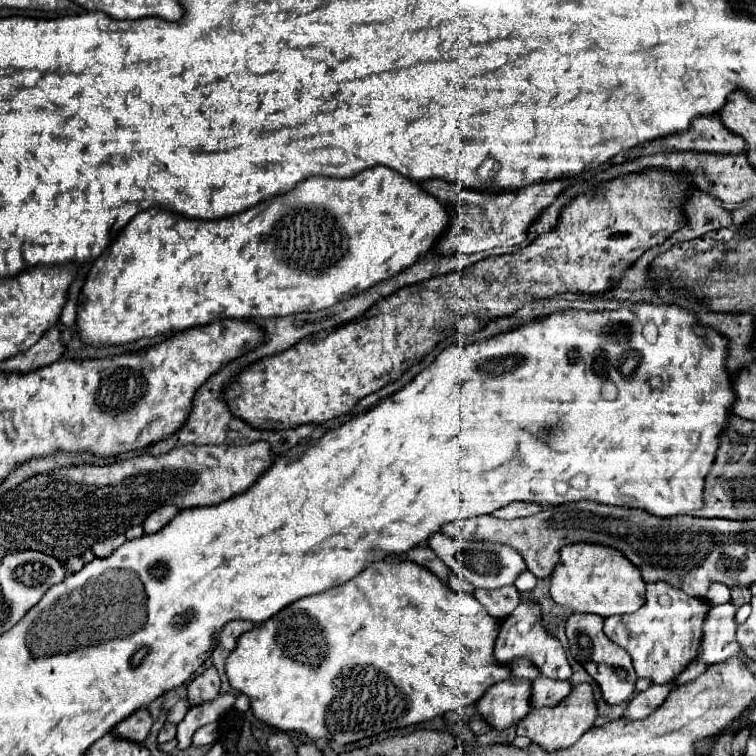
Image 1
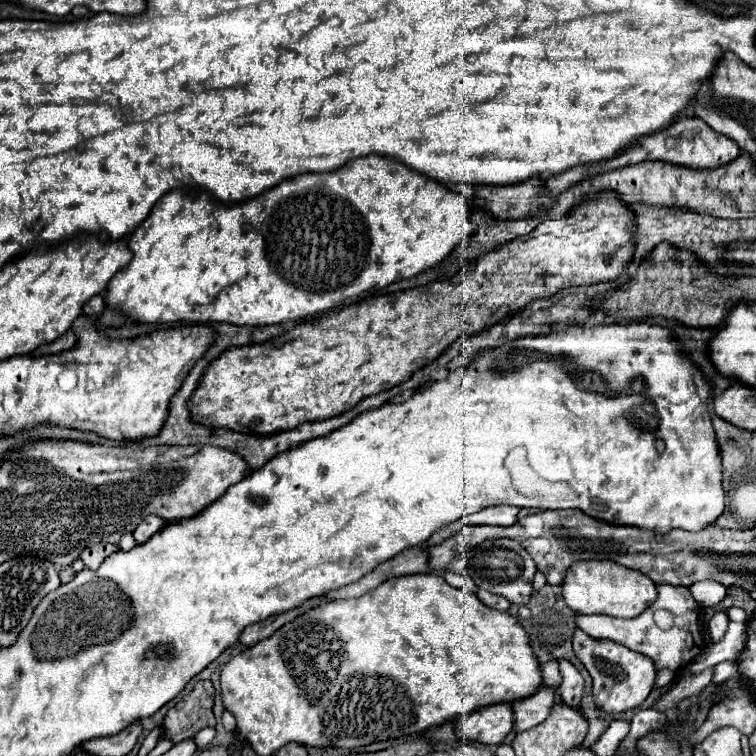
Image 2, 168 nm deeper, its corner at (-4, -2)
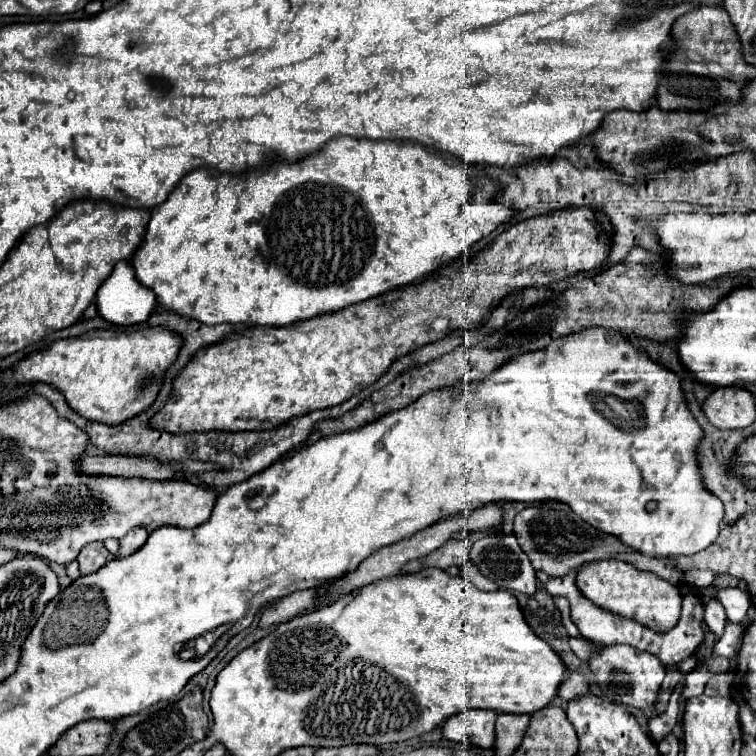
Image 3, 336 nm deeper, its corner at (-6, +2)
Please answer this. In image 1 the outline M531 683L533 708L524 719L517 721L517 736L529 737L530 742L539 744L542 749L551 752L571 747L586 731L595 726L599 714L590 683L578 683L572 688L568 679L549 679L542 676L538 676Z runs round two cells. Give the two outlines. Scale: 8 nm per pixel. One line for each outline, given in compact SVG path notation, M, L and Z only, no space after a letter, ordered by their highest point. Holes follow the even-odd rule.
M538 676L532 680L532 697L531 704L533 707L552 707L565 699L570 690L572 683L568 679L549 679Z
M578 683L570 690L569 695L557 705L533 707L524 719L517 721L516 733L517 736L529 737L530 742L539 744L542 749L551 752L551 750L564 749L574 745L586 731L595 726L598 715L598 707L590 683Z

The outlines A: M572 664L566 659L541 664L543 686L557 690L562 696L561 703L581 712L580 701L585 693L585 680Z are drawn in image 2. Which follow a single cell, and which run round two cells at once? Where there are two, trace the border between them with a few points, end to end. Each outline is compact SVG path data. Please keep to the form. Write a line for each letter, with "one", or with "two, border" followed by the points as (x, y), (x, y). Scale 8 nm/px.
A: two, border (558, 662), (562, 680), (557, 690)

